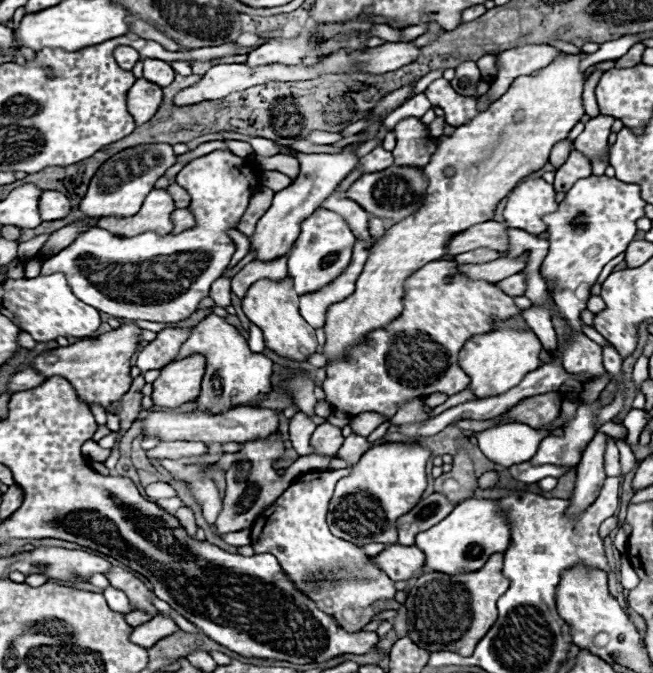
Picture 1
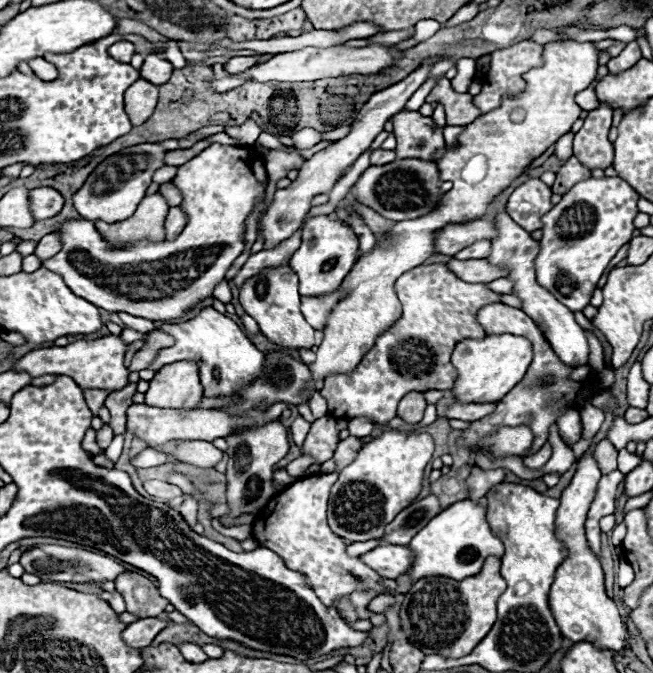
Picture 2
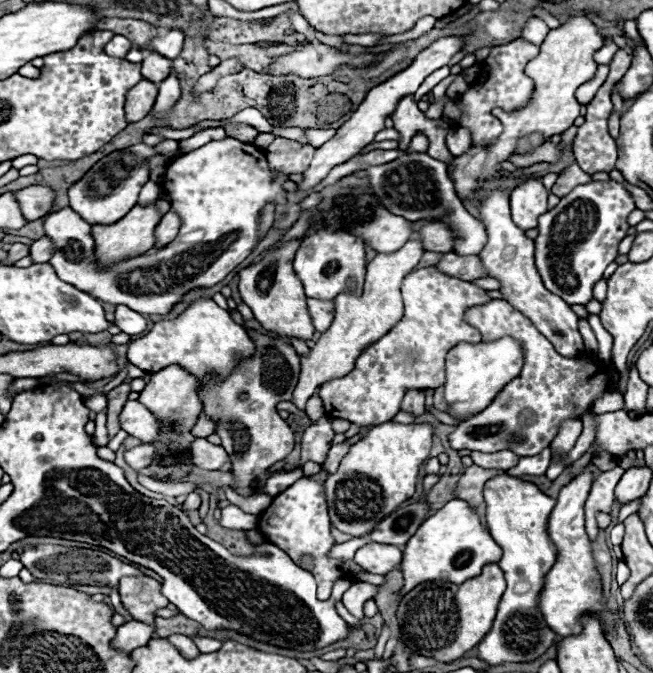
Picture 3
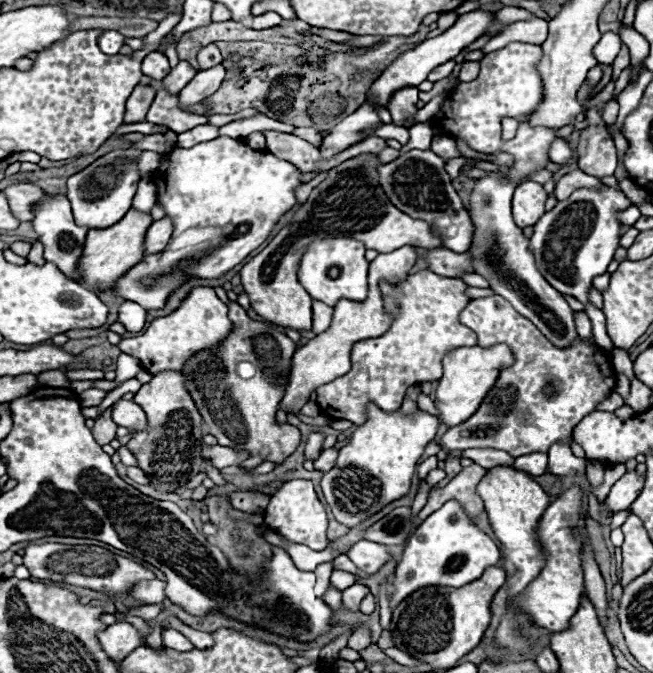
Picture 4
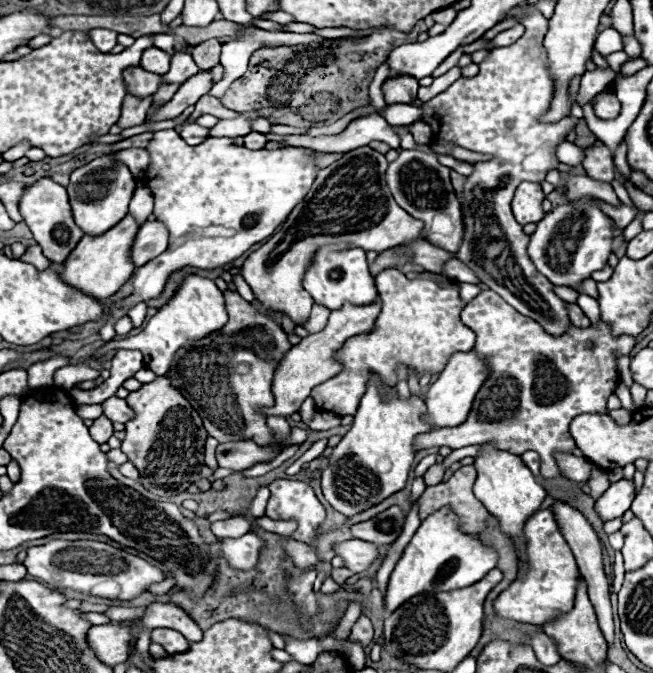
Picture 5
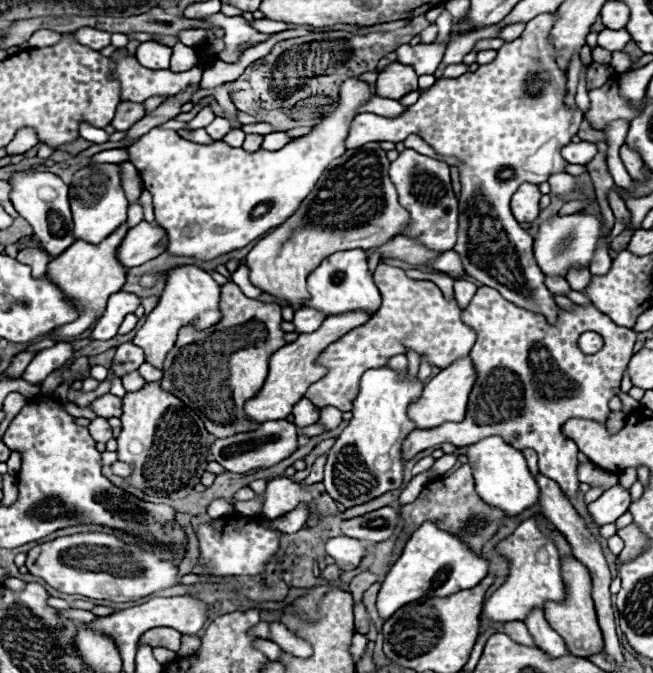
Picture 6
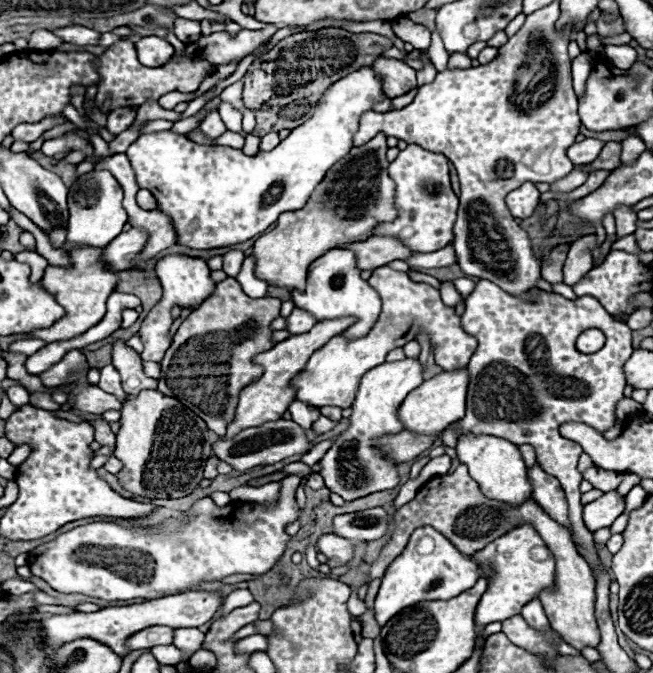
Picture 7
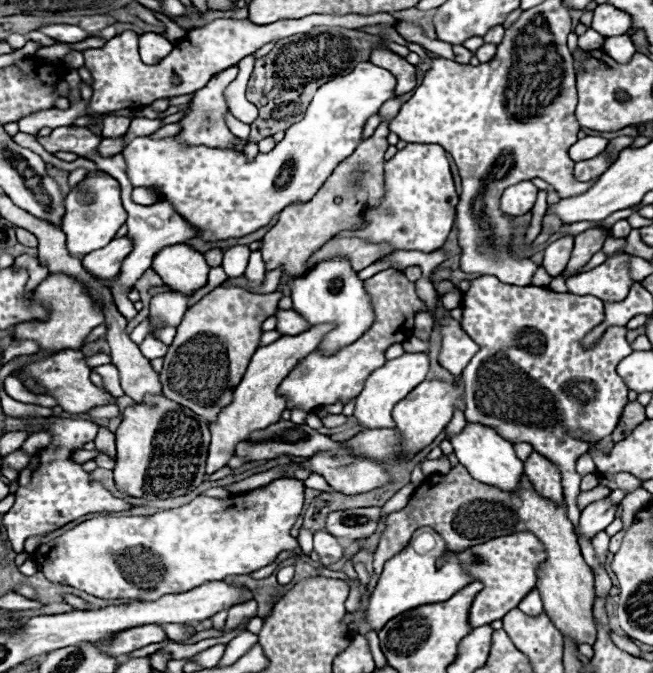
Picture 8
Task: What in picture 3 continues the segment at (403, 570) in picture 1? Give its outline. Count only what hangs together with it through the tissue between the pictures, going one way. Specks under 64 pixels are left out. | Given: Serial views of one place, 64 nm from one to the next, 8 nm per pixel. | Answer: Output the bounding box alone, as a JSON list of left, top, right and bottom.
[354,544,404,574]

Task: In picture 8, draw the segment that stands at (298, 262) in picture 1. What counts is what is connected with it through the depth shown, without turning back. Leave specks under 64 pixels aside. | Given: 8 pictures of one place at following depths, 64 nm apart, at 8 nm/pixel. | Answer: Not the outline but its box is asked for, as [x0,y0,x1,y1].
[292,256,374,354]

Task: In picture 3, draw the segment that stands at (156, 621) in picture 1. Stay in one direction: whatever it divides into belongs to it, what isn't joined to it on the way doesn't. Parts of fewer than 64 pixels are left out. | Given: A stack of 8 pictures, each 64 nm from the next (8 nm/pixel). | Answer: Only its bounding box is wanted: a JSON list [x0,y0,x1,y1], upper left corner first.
[112,620,154,652]

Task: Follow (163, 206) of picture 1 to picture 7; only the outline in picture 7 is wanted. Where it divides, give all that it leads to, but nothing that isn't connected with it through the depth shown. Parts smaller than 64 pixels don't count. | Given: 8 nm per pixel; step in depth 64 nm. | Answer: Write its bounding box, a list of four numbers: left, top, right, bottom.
[30,246,118,342]

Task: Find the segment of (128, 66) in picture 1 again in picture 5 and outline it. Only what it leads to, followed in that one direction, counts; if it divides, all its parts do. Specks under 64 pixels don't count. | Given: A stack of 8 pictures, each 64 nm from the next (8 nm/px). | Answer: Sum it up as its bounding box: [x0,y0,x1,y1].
[90,28,118,52]

